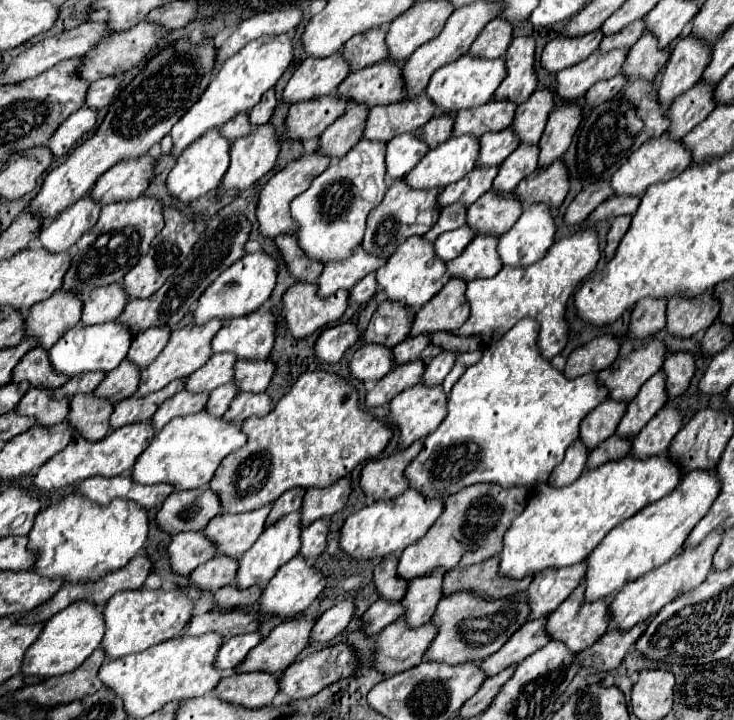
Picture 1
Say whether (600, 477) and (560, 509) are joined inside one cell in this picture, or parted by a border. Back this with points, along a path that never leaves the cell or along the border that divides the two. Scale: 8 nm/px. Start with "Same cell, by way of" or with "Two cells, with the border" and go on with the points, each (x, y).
Same cell, by way of (575, 501)

